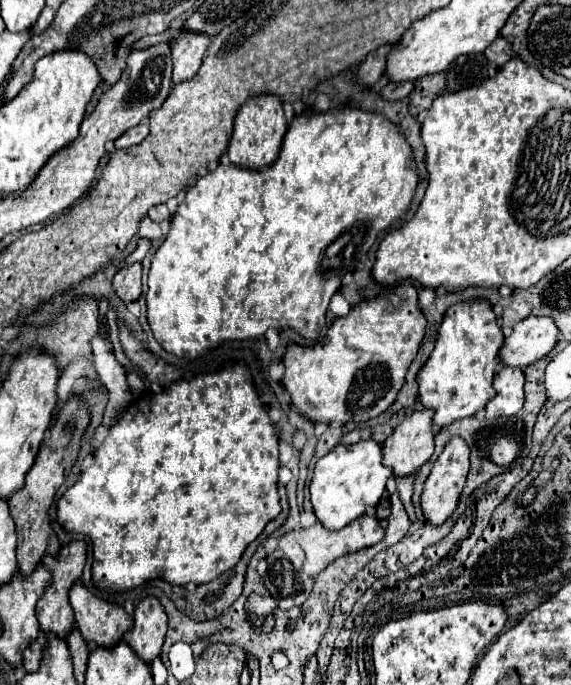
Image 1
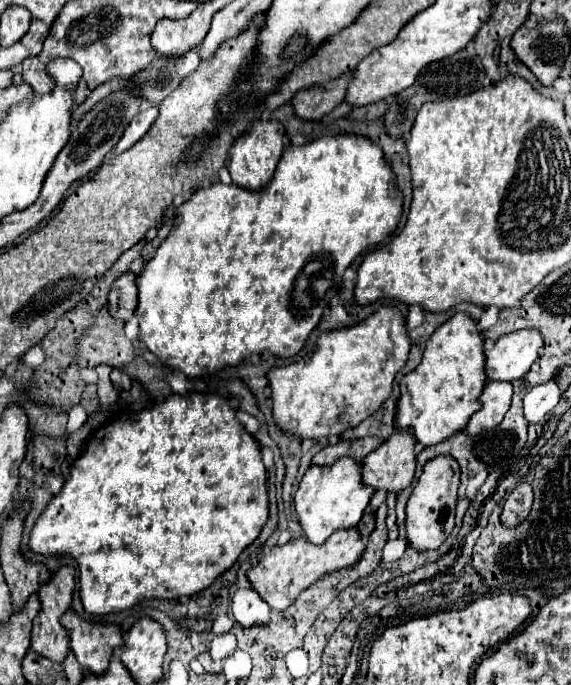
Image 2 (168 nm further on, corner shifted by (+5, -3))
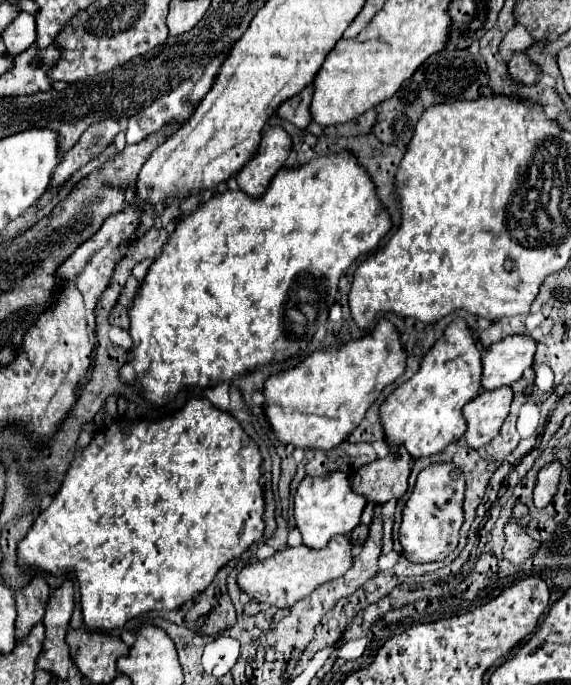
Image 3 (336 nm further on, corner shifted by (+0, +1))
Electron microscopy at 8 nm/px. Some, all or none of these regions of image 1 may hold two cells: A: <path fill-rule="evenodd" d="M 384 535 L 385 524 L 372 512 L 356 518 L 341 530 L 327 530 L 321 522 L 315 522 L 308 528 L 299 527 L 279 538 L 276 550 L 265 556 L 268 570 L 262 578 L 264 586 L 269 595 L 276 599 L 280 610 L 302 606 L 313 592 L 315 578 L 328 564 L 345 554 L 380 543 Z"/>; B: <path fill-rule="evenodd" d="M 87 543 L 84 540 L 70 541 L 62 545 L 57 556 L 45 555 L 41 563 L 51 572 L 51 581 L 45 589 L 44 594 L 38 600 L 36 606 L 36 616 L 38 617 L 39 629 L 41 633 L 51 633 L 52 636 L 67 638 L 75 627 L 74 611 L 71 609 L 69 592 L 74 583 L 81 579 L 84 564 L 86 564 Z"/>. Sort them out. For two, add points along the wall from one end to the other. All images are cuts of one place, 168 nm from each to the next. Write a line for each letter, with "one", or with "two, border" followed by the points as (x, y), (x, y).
A: one
B: one

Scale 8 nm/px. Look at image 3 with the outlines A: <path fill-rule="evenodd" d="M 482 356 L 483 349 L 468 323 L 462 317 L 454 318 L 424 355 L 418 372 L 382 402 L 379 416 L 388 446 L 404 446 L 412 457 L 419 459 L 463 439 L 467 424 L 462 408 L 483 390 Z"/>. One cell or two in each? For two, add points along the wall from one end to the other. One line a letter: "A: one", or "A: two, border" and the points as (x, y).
A: one

